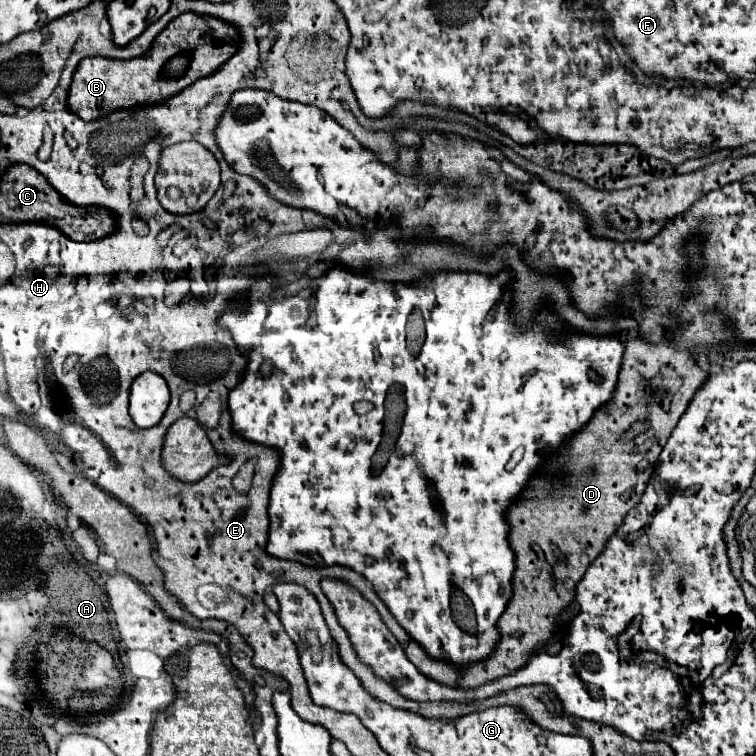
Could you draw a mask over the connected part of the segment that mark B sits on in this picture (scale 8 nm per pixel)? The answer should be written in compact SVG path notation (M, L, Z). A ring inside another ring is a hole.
M188 12L178 16L176 20L172 20L168 24L168 28L154 40L152 48L132 60L110 60L110 58L84 58L72 78L70 90L68 90L68 110L74 112L80 120L84 122L94 122L98 118L106 118L112 112L118 110L128 110L128 108L136 108L136 106L146 106L146 104L162 104L166 100L170 100L174 94L182 92L184 88L188 88L192 82L196 82L198 78L206 78L212 72L216 72L220 68L220 22L216 18L208 18L206 22L202 22L200 18L196 18L196 14ZM178 60L182 64L182 72L180 74L172 74L168 70L170 62Z

